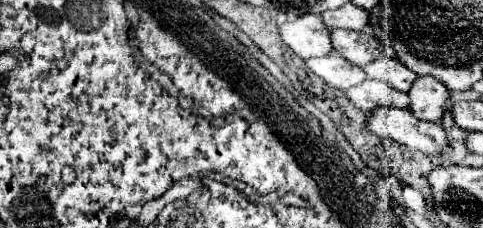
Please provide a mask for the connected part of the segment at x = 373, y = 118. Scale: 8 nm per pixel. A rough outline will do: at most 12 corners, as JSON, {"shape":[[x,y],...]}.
{"shape":[[376,108],[366,130],[426,154],[448,144],[440,124]]}

